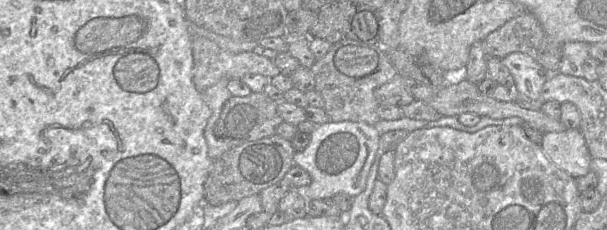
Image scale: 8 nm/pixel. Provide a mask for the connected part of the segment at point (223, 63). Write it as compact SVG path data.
M198 35L192 36L193 54L193 82L197 91L203 94L209 87L215 85L222 78L241 79L248 74L264 75L272 78L280 74L280 70L273 60L258 55L253 51L232 53L220 48L215 42Z

